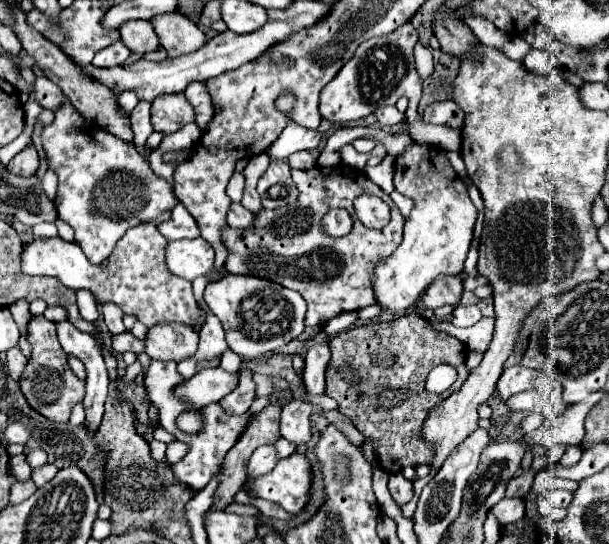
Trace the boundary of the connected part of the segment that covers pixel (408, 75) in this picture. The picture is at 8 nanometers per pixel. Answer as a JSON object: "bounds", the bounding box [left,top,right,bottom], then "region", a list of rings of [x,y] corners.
{"bounds":[319,22,423,130],"region":[[[411,22],[399,26],[391,32],[391,38],[371,38],[363,42],[363,48],[355,50],[355,56],[339,70],[339,74],[321,90],[319,112],[331,122],[351,122],[373,114],[377,106],[395,104],[401,96],[411,100],[411,126],[421,130],[423,122],[417,114],[417,104],[421,98],[421,76],[415,68],[413,46],[417,42],[417,30]]]}

